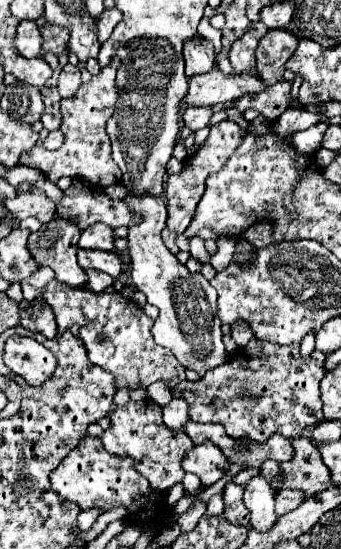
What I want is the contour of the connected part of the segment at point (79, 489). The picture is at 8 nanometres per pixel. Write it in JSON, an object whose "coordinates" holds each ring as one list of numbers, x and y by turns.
{"coordinates":[[85,437,85,441,75,447,61,465,51,473,51,487,55,487,55,493,61,495,67,501,75,501,81,509,93,509,99,507,101,511,115,509,119,505,125,505,129,509,129,521,135,521,141,525,141,529,155,529,157,533,167,525,165,515,171,511,165,503,167,493,157,493,133,471,131,459,117,459,109,455,99,439]]}

